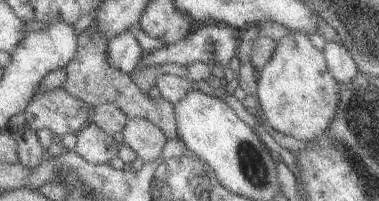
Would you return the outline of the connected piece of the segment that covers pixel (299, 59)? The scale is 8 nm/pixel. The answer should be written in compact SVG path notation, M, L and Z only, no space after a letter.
M290 32L276 42L276 50L260 72L256 72L256 96L260 118L270 128L294 136L296 140L314 140L334 120L340 92L336 80L326 70L326 60L308 34Z

